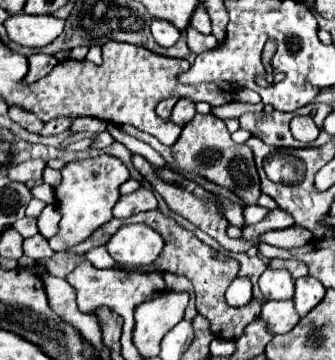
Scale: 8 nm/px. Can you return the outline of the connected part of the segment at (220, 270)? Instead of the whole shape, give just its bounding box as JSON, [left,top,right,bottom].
[67,209,261,341]

